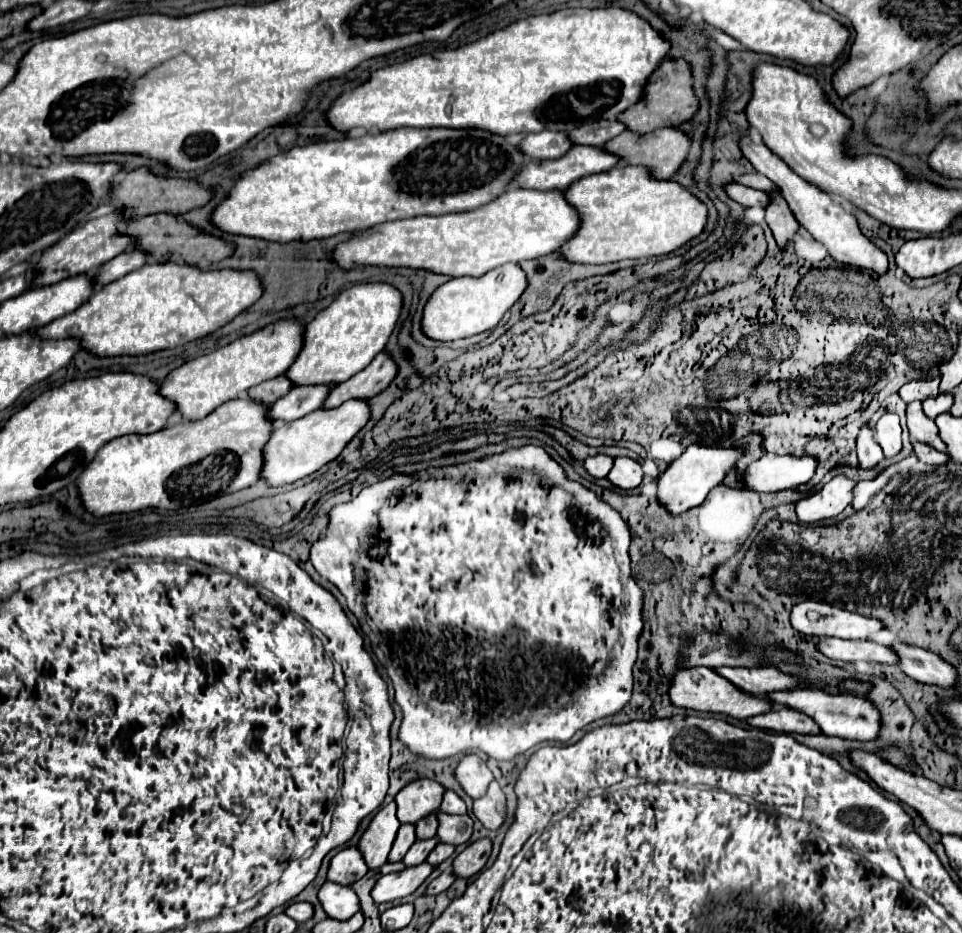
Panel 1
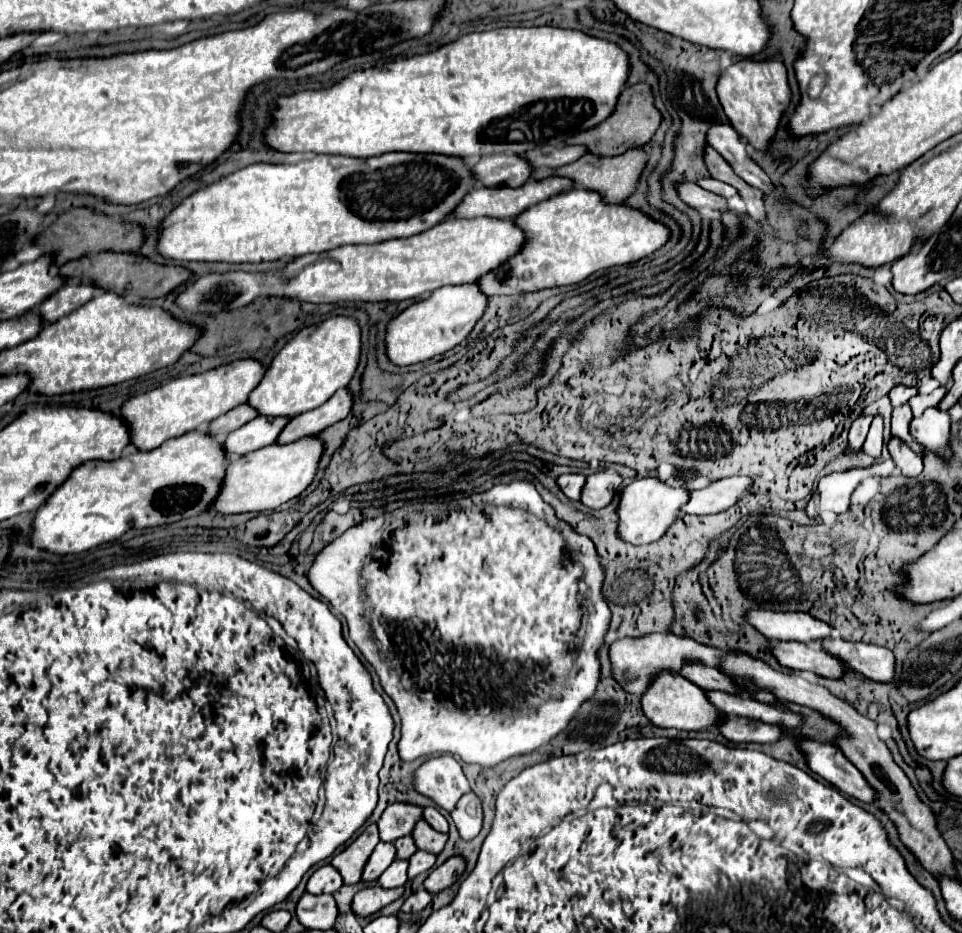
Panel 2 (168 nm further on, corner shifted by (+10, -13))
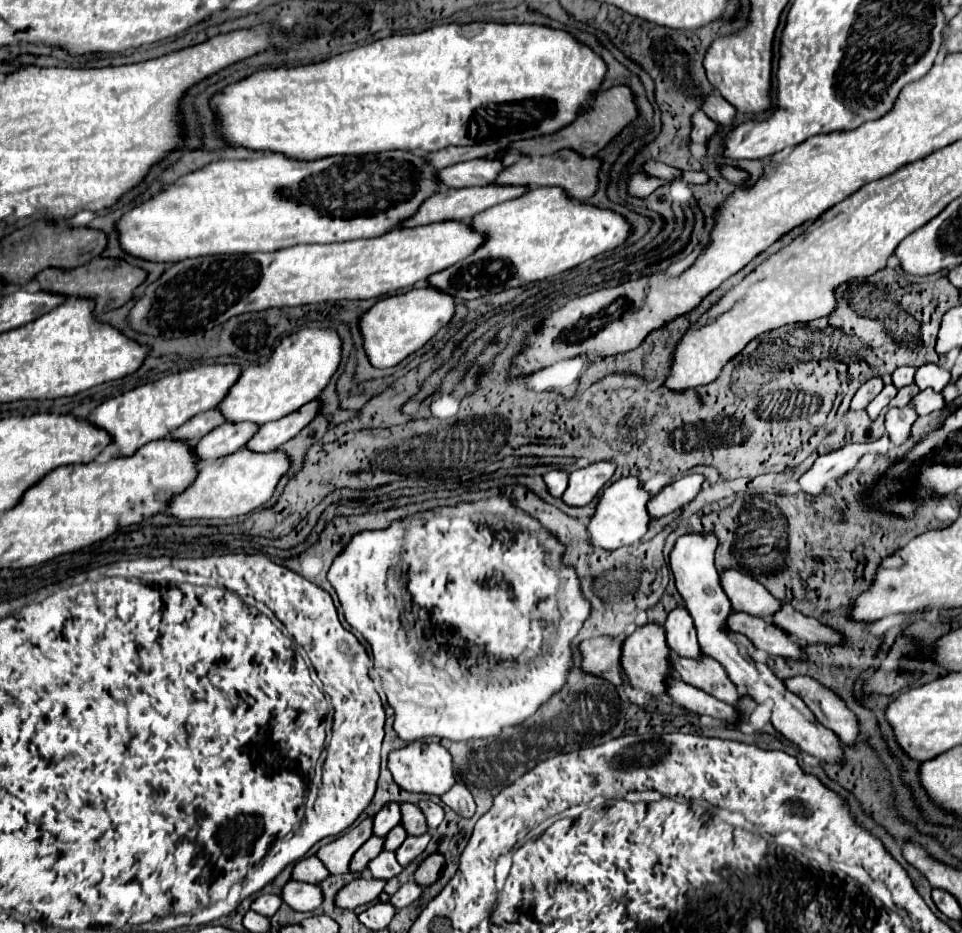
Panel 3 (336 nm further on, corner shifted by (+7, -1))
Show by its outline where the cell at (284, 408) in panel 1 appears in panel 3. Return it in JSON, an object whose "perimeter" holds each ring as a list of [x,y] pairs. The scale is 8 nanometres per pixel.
{"perimeter":[[[251,422],[241,424],[221,424],[219,428],[211,430],[207,436],[203,436],[191,450],[197,458],[197,462],[203,460],[217,460],[221,456],[233,454],[239,448],[247,444],[247,440],[259,430],[259,426]]]}

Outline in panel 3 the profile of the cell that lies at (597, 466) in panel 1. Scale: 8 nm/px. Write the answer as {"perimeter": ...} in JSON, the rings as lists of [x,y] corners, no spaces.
{"perimeter":[[[551,470],[551,472],[547,472],[545,476],[543,476],[543,482],[545,482],[545,488],[547,488],[547,492],[551,494],[551,496],[555,496],[555,498],[559,498],[561,494],[563,494],[563,490],[567,488],[567,472],[563,472],[563,470]]]}

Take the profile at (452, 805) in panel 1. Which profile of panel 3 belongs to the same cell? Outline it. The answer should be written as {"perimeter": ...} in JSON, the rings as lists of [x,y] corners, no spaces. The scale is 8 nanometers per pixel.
{"perimeter":[[[421,800],[417,806],[423,810],[429,830],[435,830],[435,828],[443,822],[445,812],[443,812],[443,808],[441,808],[439,804],[435,804],[435,802],[431,802],[431,800]]]}

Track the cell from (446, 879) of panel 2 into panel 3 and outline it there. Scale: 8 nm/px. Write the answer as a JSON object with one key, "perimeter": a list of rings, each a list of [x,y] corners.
{"perimeter":[[[431,854],[431,856],[425,858],[425,860],[421,862],[421,866],[415,870],[415,874],[413,874],[415,882],[417,882],[419,886],[431,886],[431,884],[439,878],[443,864],[445,864],[445,858],[443,858],[441,854]]]}

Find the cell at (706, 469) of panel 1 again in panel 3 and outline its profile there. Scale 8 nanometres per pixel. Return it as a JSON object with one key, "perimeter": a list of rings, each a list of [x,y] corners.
{"perimeter":[[[633,476],[621,478],[617,482],[613,482],[611,486],[607,486],[603,490],[603,494],[599,496],[595,514],[591,516],[589,524],[587,524],[587,532],[589,532],[589,544],[595,548],[603,548],[607,552],[617,550],[621,546],[631,546],[635,542],[639,542],[643,538],[643,534],[647,532],[647,524],[649,524],[649,514],[645,510],[647,502],[651,500],[653,494],[645,492],[639,486],[639,480]]]}

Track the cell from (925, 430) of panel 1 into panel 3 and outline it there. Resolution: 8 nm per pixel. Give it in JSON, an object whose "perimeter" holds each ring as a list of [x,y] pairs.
{"perimeter":[[[909,384],[909,386],[903,386],[903,388],[899,388],[899,392],[897,392],[897,396],[891,400],[891,408],[895,406],[895,408],[901,408],[901,406],[907,406],[909,404],[909,400],[915,396],[919,392],[919,388],[917,388],[917,384]]]}

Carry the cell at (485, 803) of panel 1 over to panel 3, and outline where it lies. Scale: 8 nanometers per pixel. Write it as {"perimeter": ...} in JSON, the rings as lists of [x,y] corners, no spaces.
{"perimeter":[[[453,784],[449,788],[449,792],[445,792],[441,796],[441,802],[447,804],[449,808],[453,808],[459,816],[463,818],[471,818],[473,812],[475,812],[475,802],[473,802],[473,796],[471,792],[463,786],[463,784]]]}

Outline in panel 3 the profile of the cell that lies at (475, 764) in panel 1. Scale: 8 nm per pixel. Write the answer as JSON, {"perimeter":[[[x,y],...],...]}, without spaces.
{"perimeter":[[[415,740],[415,742],[407,744],[405,748],[389,752],[387,768],[393,774],[393,780],[407,792],[421,792],[421,794],[441,796],[443,792],[447,792],[457,782],[451,754],[437,742]]]}

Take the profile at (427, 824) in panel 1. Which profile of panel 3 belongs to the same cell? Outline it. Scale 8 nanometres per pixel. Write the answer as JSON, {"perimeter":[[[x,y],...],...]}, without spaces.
{"perimeter":[[[395,826],[395,828],[391,828],[391,832],[385,836],[383,848],[385,848],[385,850],[397,850],[399,844],[401,844],[405,838],[407,838],[407,832],[405,832],[401,826]]]}

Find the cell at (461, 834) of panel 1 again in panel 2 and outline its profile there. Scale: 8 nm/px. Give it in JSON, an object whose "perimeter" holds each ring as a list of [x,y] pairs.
{"perimeter":[[[418,820],[414,832],[412,832],[418,850],[426,850],[432,854],[440,854],[448,842],[448,834],[436,832],[434,828],[430,828],[430,824],[426,820]]]}

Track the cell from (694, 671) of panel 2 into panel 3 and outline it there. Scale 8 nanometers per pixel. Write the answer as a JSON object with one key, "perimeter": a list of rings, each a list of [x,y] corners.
{"perimeter":[[[679,606],[679,608],[671,610],[663,628],[667,634],[667,646],[671,648],[671,652],[675,652],[683,658],[685,656],[687,658],[699,658],[701,648],[697,644],[695,626],[693,626],[691,614],[687,612],[687,608]]]}

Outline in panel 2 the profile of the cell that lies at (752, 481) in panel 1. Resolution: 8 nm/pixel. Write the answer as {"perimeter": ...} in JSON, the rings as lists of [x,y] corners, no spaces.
{"perimeter":[[[732,476],[712,482],[702,490],[694,490],[690,494],[688,504],[682,508],[684,514],[718,514],[736,506],[740,498],[750,492],[752,478],[748,476]]]}

